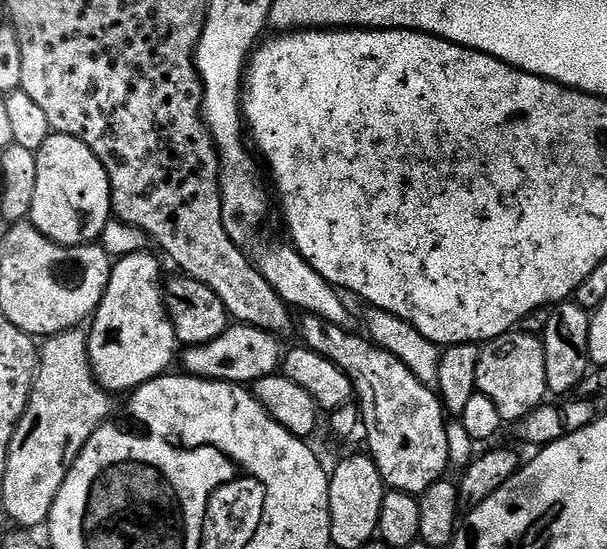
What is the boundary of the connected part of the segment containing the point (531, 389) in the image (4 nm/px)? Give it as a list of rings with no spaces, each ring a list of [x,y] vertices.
[[[519,328],[507,331],[503,336],[484,343],[475,368],[477,393],[487,396],[495,404],[502,423],[516,424],[546,401],[547,364],[545,343],[536,334],[525,334]]]

